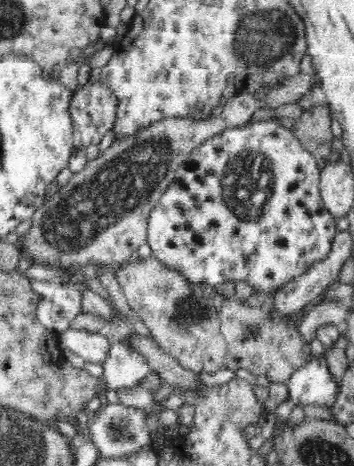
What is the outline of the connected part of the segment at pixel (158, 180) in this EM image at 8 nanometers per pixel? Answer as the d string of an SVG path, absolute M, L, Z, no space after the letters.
M297 74L285 78L280 87L271 89L263 100L255 100L250 90L241 90L233 99L224 104L223 112L217 117L198 119L193 117L165 117L151 122L145 128L129 134L129 136L116 137L113 144L103 150L93 160L74 172L67 184L58 188L50 199L42 202L31 216L31 228L20 235L20 252L32 264L49 268L74 268L78 270L87 264L99 264L109 268L116 268L127 263L131 254L148 242L147 228L151 212L159 204L163 194L171 182L175 180L175 173L191 151L206 144L207 140L214 138L229 128L241 128L251 121L256 110L267 108L275 113L280 107L296 103L299 98L306 96L315 87L315 76Z

